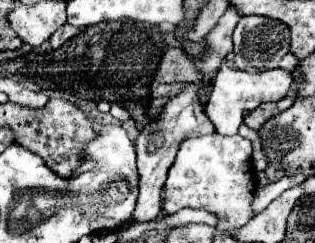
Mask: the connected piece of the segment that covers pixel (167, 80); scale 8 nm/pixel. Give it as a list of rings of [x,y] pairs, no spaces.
[[[166,46],[160,64],[156,68],[156,76],[150,82],[150,110],[152,116],[160,112],[160,106],[180,90],[180,86],[186,86],[188,82],[196,82],[200,74],[196,74],[194,62],[184,54],[180,48]]]

